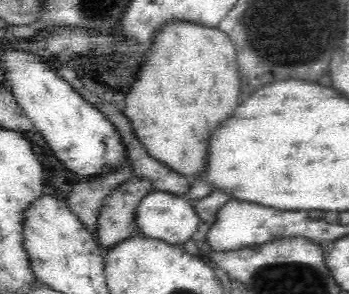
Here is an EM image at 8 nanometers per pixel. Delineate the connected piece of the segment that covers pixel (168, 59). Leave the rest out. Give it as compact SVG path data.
M170 16L170 22L152 34L152 44L142 52L138 72L124 94L123 115L133 124L136 136L150 156L196 179L206 152L206 134L218 118L226 118L238 106L235 46L219 27L193 19Z

